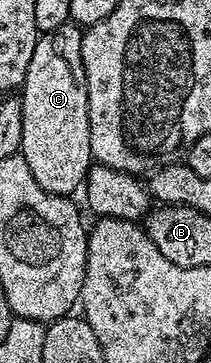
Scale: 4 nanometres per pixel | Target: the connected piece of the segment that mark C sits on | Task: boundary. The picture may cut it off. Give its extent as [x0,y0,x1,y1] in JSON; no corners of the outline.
[19,25,94,196]

